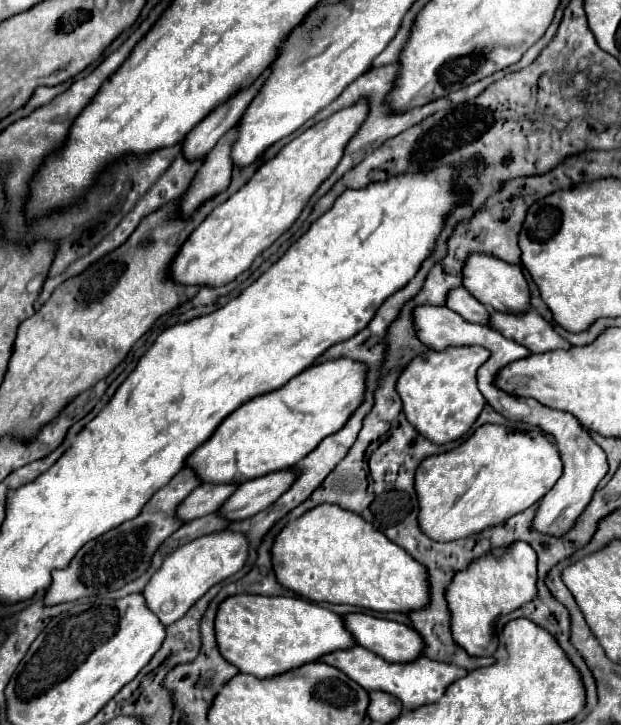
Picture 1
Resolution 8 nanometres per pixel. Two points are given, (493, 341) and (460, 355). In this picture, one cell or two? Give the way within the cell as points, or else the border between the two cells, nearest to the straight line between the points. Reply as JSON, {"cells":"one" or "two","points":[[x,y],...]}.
{"cells":"two","points":[[430,349],[441,351],[453,346],[477,345],[489,350],[490,358],[476,373],[479,390],[484,394],[486,400]]}

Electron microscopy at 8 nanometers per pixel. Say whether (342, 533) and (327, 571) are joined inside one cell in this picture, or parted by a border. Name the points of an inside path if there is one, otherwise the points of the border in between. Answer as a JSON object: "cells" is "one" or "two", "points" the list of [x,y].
{"cells":"one","points":[[334,550],[326,563]]}

